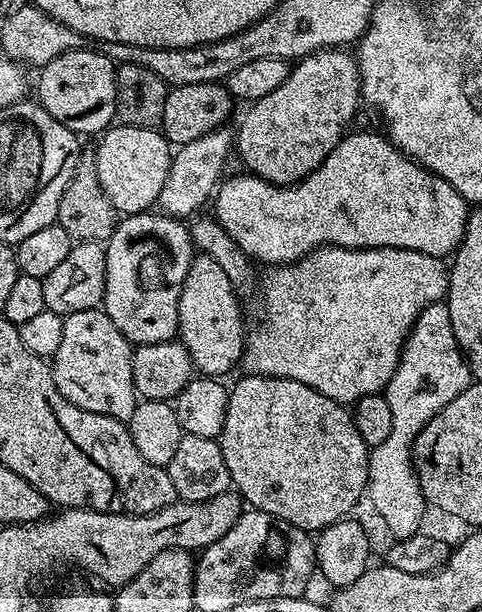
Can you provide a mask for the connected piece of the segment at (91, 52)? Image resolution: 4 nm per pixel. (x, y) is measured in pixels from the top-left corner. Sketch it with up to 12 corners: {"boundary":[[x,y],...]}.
{"boundary":[[97,48],[41,66],[38,104],[68,131],[115,124],[116,65]]}

